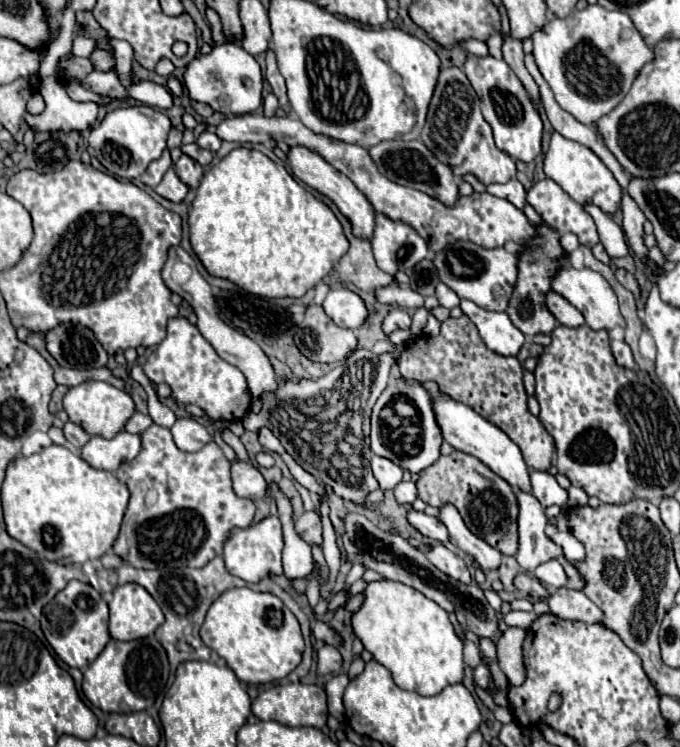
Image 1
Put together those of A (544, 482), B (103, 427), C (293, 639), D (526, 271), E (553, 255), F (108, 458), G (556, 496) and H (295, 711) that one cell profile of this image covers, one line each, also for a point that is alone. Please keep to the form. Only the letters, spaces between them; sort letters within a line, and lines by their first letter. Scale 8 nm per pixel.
A G
B
C
D E
F
H

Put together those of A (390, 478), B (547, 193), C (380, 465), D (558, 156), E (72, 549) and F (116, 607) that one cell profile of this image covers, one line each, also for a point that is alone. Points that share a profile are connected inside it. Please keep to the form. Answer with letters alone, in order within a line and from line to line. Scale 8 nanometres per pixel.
A C
B
D
E
F

